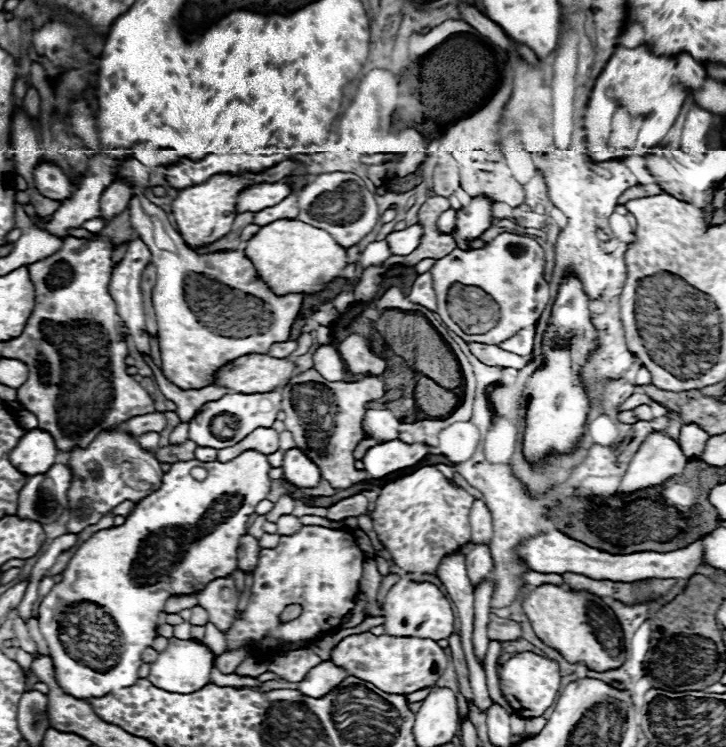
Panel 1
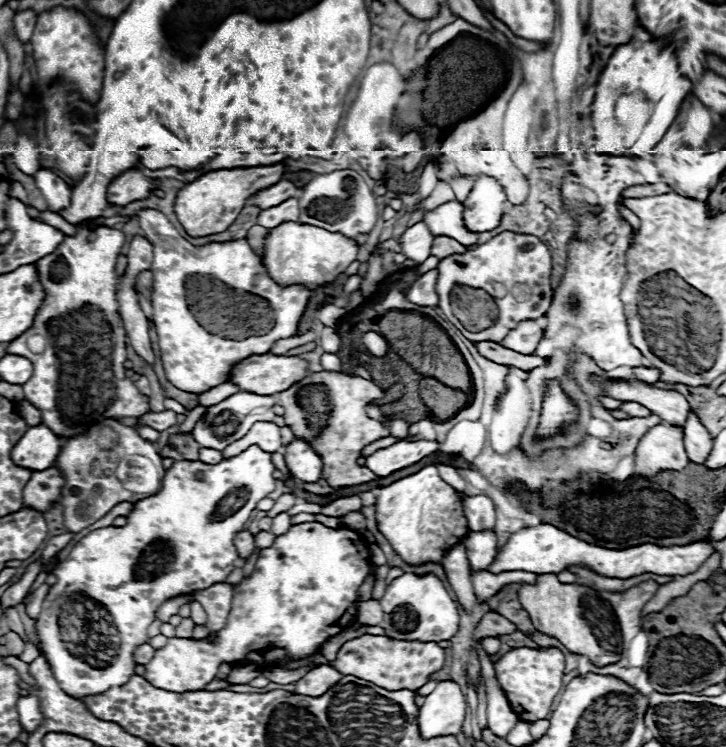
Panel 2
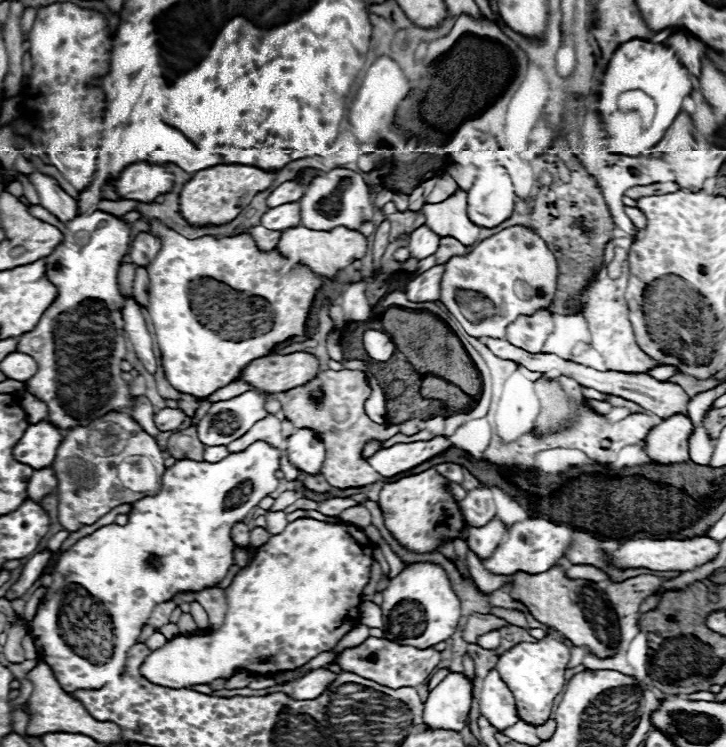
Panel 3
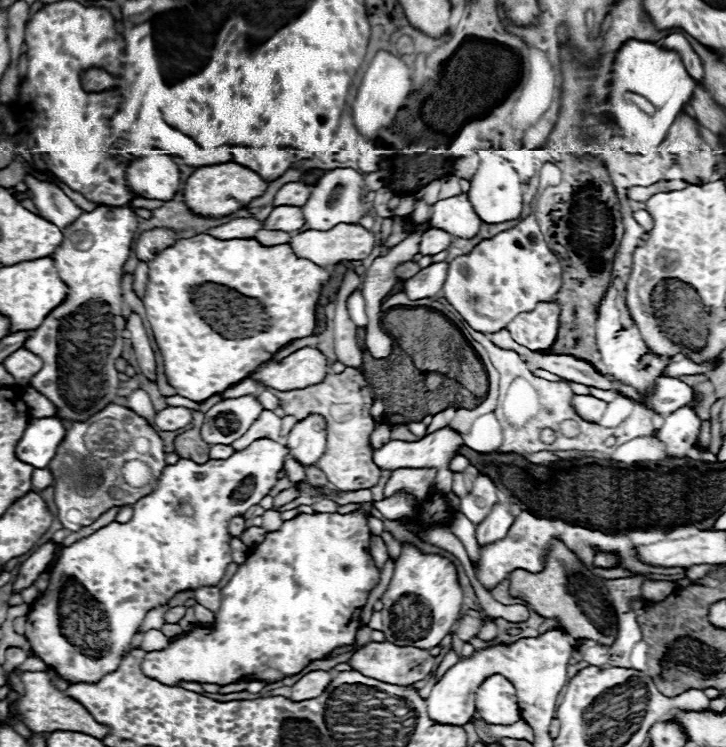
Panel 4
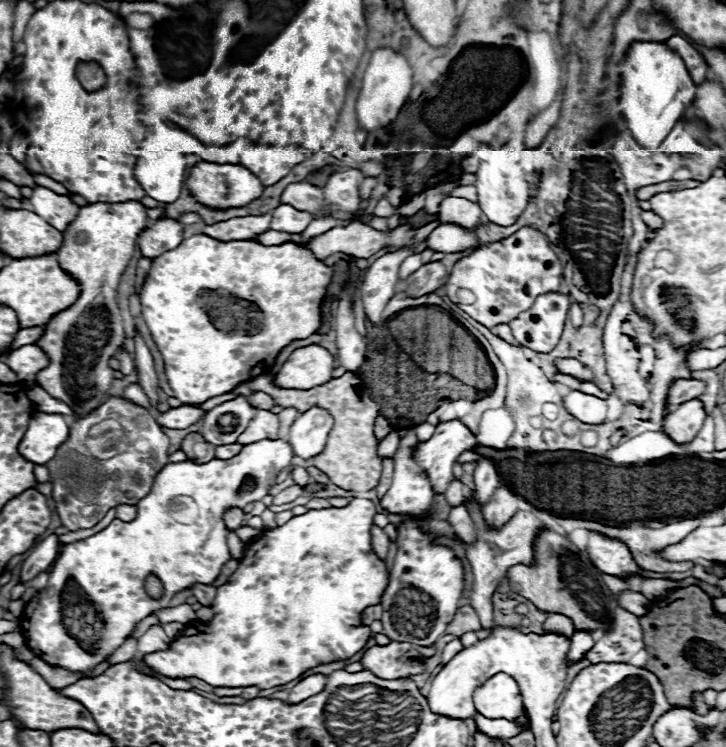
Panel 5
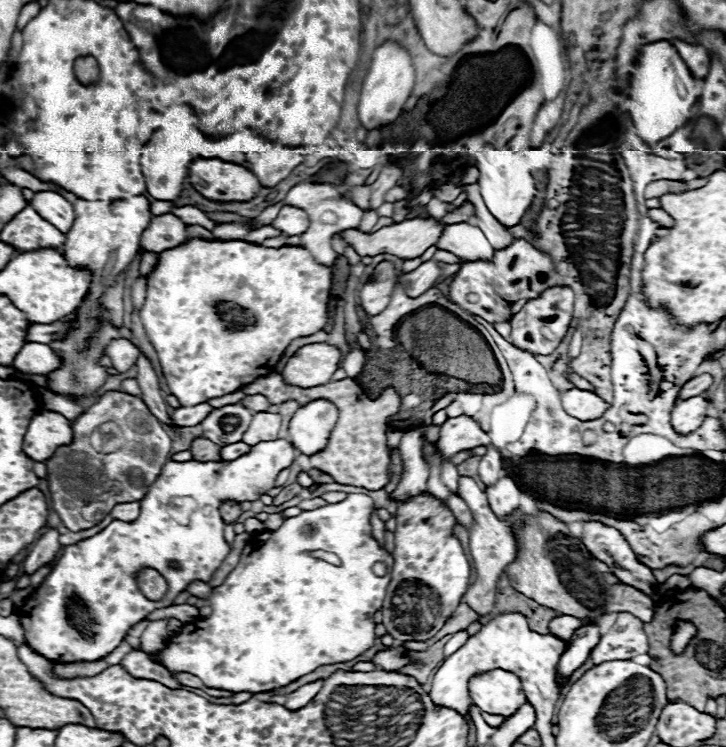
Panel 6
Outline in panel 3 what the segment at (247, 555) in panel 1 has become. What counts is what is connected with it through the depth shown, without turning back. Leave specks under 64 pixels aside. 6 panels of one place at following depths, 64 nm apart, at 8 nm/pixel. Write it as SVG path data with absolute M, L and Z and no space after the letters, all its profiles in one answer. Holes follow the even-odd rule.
M244 522L234 524L234 528L232 528L232 540L234 540L234 544L238 544L242 548L250 548L248 536L250 536L250 528Z

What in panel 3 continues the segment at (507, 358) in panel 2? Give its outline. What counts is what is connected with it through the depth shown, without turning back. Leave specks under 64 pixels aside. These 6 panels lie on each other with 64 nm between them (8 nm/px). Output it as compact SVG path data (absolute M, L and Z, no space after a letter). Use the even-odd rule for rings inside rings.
M506 336L504 338L486 338L482 342L494 354L498 354L500 358L510 358L510 360L518 362L520 366L524 366L524 368L528 368L532 372L554 372L554 376L574 378L582 386L588 386L588 388L594 388L598 392L614 394L614 396L626 398L630 402L636 402L642 408L646 408L650 414L656 414L660 418L672 416L674 412L686 412L686 406L688 406L688 400L690 400L690 396L684 392L682 386L672 384L672 382L662 382L662 380L656 380L652 376L622 376L618 372L598 372L598 370L588 368L584 364L578 364L578 362L572 362L572 360L564 360L564 358L560 358L556 354L530 354L530 352L524 352L522 348L518 348L518 346L512 346L506 340Z

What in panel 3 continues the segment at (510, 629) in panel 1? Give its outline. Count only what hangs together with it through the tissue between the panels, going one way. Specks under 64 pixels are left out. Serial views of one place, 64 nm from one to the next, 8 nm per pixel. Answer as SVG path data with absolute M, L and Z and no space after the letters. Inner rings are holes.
M470 614L466 624L464 624L464 630L462 630L462 638L466 642L476 642L478 636L490 632L490 630L498 630L500 626L504 626L506 622L502 618L496 618L492 614Z

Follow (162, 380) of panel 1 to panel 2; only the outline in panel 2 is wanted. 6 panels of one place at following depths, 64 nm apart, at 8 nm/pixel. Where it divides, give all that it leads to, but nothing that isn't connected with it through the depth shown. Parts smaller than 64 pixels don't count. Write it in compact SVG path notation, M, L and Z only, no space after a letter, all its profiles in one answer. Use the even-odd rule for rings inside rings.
M226 382L226 384L220 384L220 386L212 388L210 392L204 392L204 394L200 394L200 396L198 396L198 400L200 400L200 406L212 406L212 404L218 404L218 402L226 400L228 396L236 394L238 390L240 390L240 388L238 388L236 384L232 384L232 382Z

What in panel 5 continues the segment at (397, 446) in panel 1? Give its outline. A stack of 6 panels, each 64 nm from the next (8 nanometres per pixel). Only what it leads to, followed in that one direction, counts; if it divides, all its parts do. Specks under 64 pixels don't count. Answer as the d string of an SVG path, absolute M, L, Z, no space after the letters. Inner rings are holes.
M448 420L436 426L434 436L428 442L420 442L416 460L428 470L430 482L438 492L446 492L452 478L454 460L470 448L476 448L474 432L460 420ZM390 432L382 442L380 442L380 448L378 448L378 454L382 458L392 458L394 452L398 448L398 442L396 442L396 432Z

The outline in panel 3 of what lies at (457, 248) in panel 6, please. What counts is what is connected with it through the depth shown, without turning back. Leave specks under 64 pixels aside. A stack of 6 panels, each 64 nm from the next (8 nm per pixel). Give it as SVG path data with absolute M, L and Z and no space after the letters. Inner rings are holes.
M420 226L410 234L410 248L414 248L414 258L422 260L426 256L432 256L440 246L442 236L432 232L428 226Z

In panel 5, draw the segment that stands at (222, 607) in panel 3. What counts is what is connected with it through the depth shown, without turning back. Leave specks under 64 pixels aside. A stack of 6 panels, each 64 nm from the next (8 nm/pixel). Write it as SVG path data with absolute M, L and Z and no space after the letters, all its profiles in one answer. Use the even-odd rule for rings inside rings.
M194 584L190 588L192 596L196 596L196 600L202 604L202 606L210 606L214 596L216 596L216 588L210 586L210 584Z

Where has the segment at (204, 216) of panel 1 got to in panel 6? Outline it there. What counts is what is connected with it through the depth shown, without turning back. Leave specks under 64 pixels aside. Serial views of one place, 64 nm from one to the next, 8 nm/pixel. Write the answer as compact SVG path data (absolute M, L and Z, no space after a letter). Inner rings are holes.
M198 160L194 164L198 164L198 168L192 166L188 176L206 182L206 186L196 186L196 190L206 198L222 202L246 202L262 188L258 178L240 164L222 160Z

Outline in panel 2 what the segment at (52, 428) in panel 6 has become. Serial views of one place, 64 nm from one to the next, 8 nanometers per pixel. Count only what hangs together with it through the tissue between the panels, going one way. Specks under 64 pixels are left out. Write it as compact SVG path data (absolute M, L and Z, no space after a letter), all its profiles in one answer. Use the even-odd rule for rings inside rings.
M30 426L26 434L18 440L18 444L12 448L12 460L22 468L40 472L54 466L60 446L60 436L56 436L48 426Z

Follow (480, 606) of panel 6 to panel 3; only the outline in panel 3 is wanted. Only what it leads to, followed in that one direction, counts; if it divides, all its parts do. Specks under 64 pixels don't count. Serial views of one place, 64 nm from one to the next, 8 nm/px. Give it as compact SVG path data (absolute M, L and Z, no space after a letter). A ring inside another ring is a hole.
M526 518L522 522L512 524L508 530L504 544L500 544L490 558L486 558L482 564L490 574L514 574L514 572L528 572L528 574L540 574L550 570L564 554L566 546L570 542L570 532L562 526L556 526L548 520L534 520ZM492 630L492 632L486 632L486 634L478 636L478 644L480 644L482 648L488 648L488 650L496 648L496 646L500 644L500 632L498 632L498 630Z

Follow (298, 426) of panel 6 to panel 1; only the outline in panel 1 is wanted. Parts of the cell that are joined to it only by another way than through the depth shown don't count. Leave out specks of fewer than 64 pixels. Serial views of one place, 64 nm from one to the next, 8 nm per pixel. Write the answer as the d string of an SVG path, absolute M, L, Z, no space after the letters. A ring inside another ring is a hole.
M290 448L284 452L284 480L292 482L298 488L314 488L320 482L318 466L298 448Z

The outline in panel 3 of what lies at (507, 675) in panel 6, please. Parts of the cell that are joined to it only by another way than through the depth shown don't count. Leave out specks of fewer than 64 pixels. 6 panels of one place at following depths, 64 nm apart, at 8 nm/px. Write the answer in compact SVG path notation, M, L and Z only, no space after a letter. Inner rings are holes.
M490 670L484 678L480 692L480 714L498 730L510 728L520 720L514 696L496 670Z

